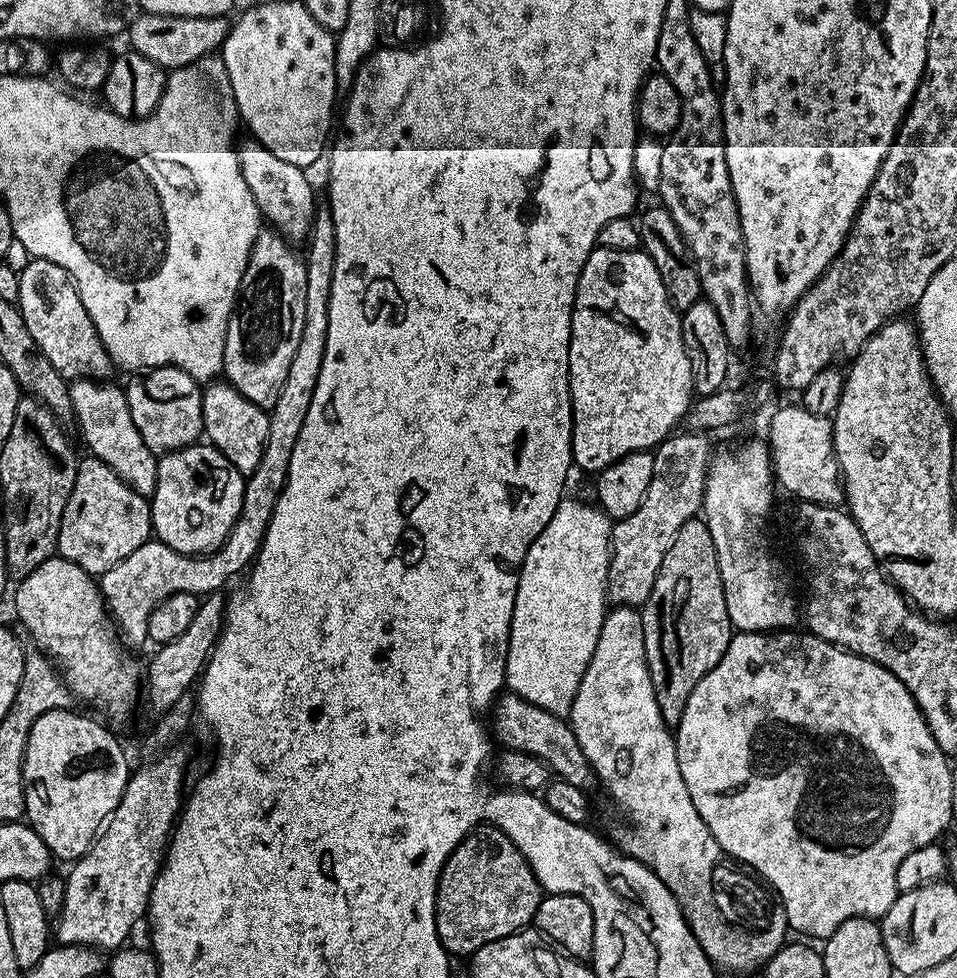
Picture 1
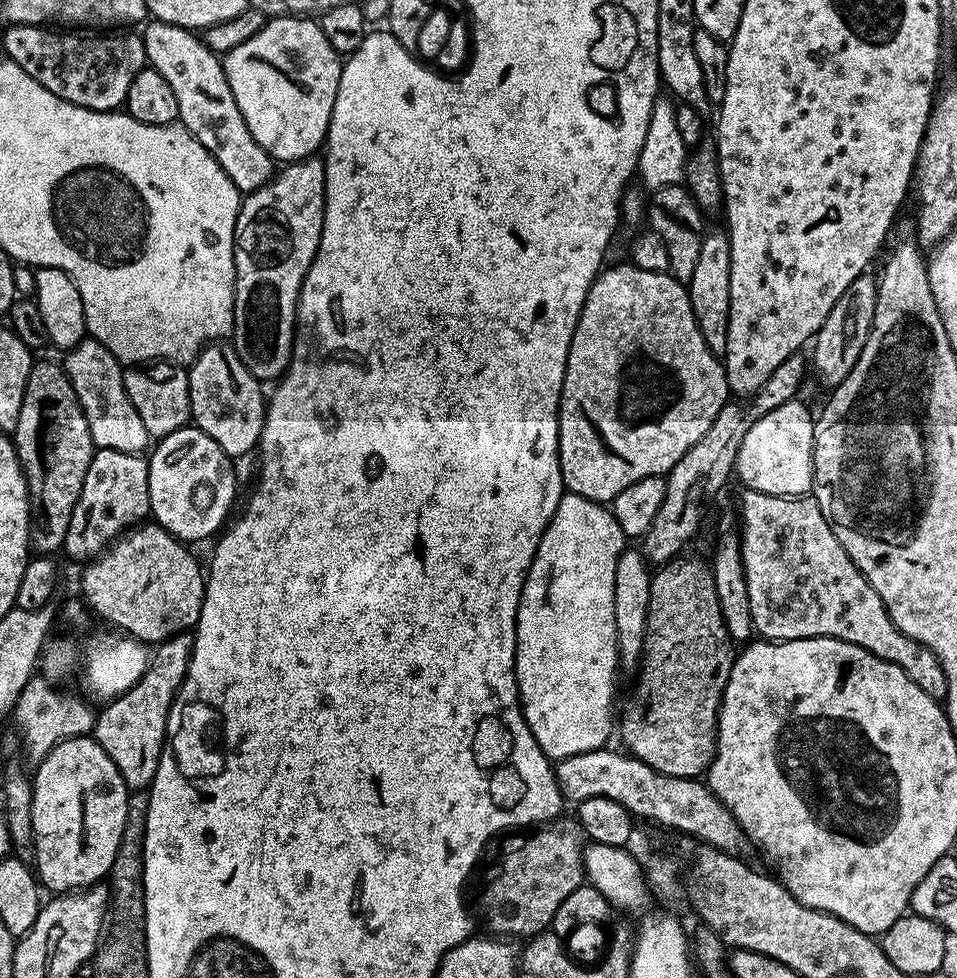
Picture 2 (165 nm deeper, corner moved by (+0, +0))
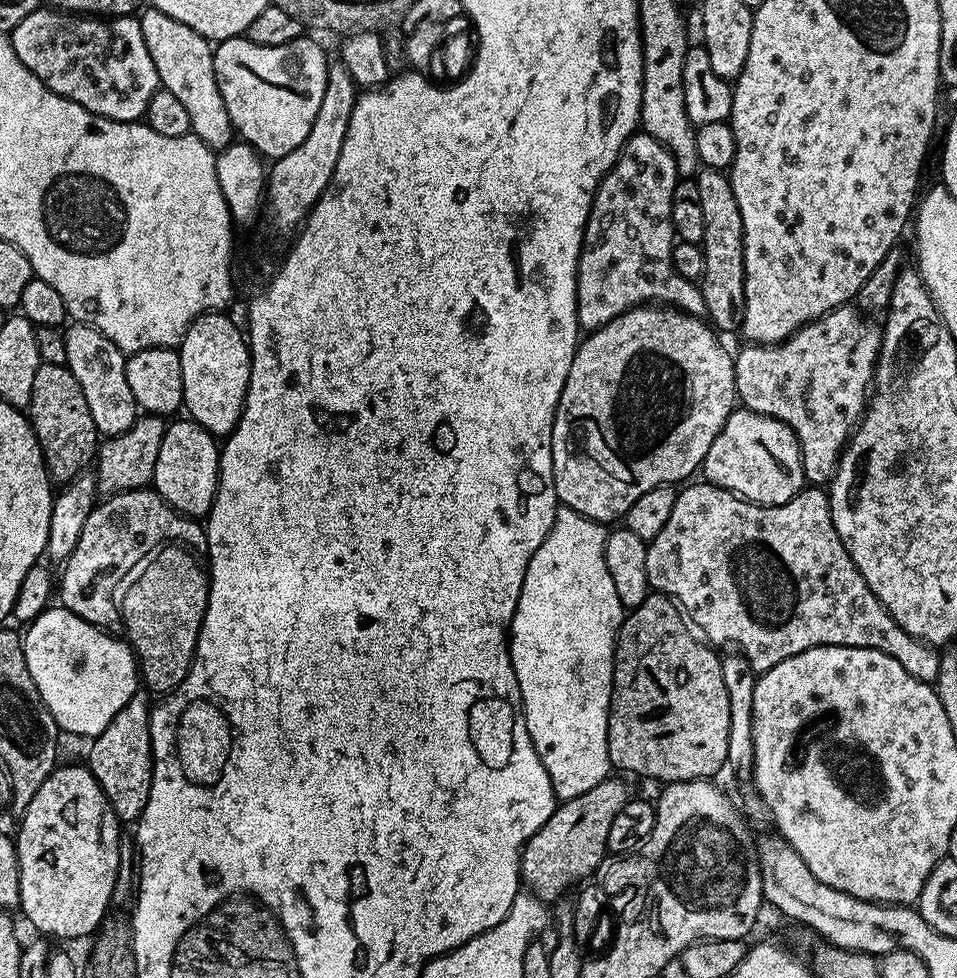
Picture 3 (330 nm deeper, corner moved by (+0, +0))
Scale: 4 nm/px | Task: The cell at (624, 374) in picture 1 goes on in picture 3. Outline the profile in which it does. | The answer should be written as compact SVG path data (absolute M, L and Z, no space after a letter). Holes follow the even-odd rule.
M675 306L630 308L600 328L591 329L581 339L574 354L574 362L570 366L570 374L566 374L566 386L562 386L562 394L558 398L552 427L552 477L556 487L556 499L563 507L573 508L578 514L591 520L619 521L628 513L630 506L634 506L634 502L638 502L638 498L646 494L646 490L654 490L663 484L679 485L689 479L687 476L695 468L697 471L703 465L714 438L718 438L722 426L738 404L734 356L720 345L719 339L721 337L701 317L692 316Z

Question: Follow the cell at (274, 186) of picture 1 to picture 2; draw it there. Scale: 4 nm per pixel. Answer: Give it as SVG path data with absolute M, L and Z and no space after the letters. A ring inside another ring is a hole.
M153 19L145 30L142 30L144 38L144 54L147 63L170 85L174 90L174 98L178 98L179 123L184 125L190 135L202 146L206 146L209 154L216 159L218 166L234 182L234 186L241 193L251 194L256 188L268 183L274 175L274 161L262 145L250 134L250 126L246 126L246 118L242 118L242 110L238 110L238 102L234 102L234 94L230 90L230 82L226 82L226 74L221 57L208 49L207 44L195 31L178 27L176 24L163 23Z

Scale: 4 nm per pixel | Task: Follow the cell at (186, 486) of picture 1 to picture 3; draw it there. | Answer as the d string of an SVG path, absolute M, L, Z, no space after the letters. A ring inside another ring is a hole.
M191 418L183 419L173 419L165 427L162 450L158 450L152 484L156 493L183 516L204 518L212 508L220 482L220 448L217 437L201 424Z

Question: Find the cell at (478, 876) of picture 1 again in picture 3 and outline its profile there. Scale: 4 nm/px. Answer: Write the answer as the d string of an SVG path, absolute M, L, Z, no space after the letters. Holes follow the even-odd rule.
M609 778L598 782L594 790L578 794L578 798L557 803L548 821L529 838L524 851L520 853L523 887L539 900L556 902L571 884L579 885L587 881L591 877L588 875L599 869L608 852L614 814L618 814L618 810L622 810L622 806L626 806L626 802L633 796L634 792L628 789L626 781Z

